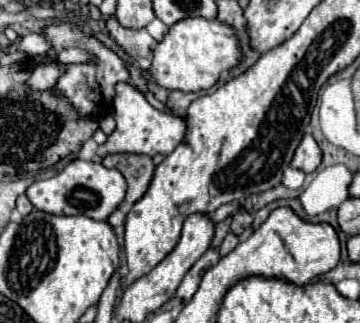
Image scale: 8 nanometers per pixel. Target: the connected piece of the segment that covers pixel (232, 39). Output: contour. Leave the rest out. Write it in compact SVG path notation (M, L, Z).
M188 17L174 23L162 41L152 49L152 65L148 69L150 79L164 89L180 91L202 91L212 87L218 81L218 75L226 69L232 69L240 63L238 37L234 29L218 19Z

